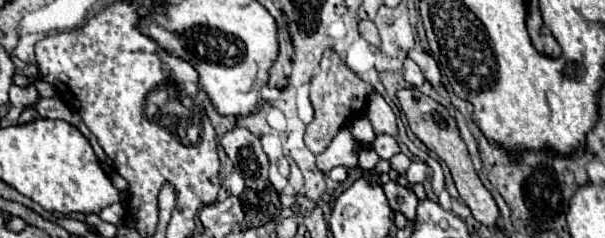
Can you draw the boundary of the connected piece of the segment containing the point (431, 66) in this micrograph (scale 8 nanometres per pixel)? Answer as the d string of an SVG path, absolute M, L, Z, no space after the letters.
M411 50L411 52L408 52L408 56L421 68L421 72L423 72L425 78L427 78L427 82L429 82L433 88L439 88L439 86L441 86L441 72L439 72L439 66L437 66L437 62L435 62L427 52Z

